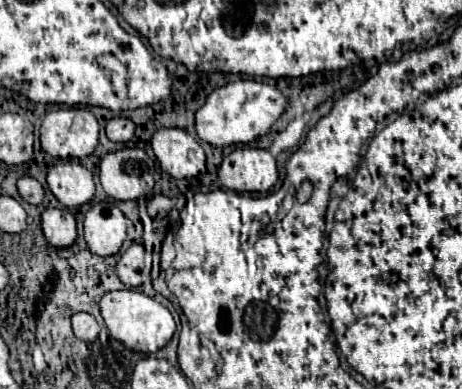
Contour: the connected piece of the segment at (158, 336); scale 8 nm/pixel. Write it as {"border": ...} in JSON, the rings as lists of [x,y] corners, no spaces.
{"border":[[[123,288],[123,290],[105,292],[99,302],[99,308],[101,308],[101,316],[103,316],[111,336],[117,338],[119,342],[123,342],[131,350],[157,352],[171,340],[171,336],[175,332],[175,320],[171,316],[171,312],[163,304],[159,304],[153,298],[149,298],[141,292],[135,292],[135,290]]]}

